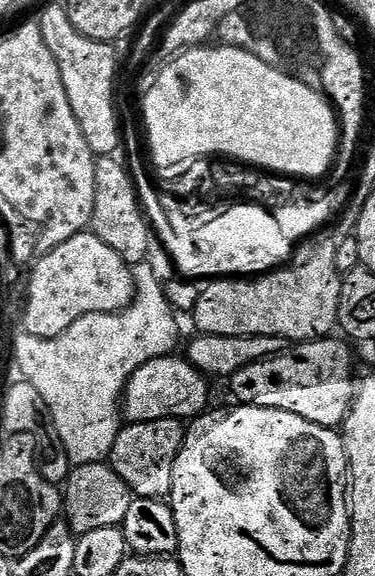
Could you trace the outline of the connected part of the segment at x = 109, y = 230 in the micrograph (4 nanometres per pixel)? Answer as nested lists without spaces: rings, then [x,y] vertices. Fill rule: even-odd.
[[[116,155],[103,156],[95,166],[95,210],[91,231],[107,242],[107,246],[111,246],[111,250],[115,250],[115,254],[119,254],[126,264],[143,264],[150,259],[149,251],[153,248],[153,240],[155,244],[155,232],[141,206],[128,167],[117,159]]]

